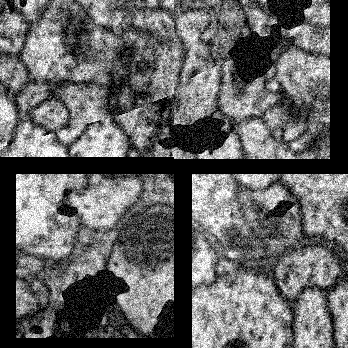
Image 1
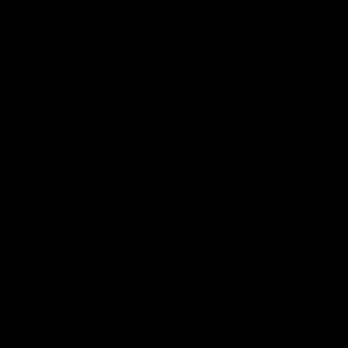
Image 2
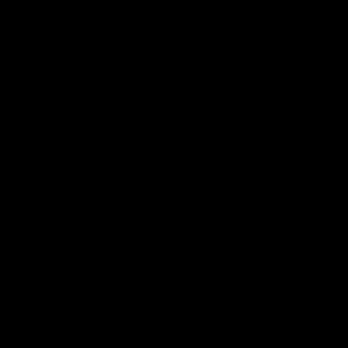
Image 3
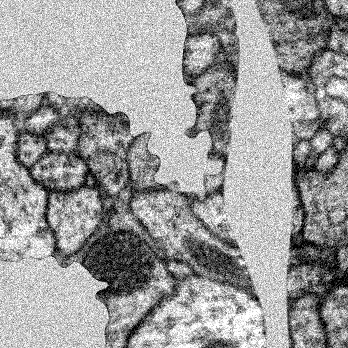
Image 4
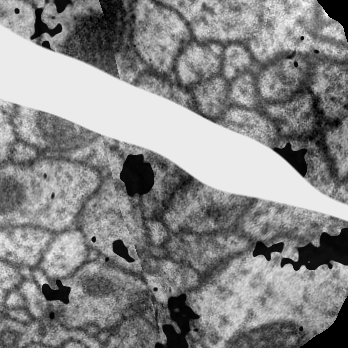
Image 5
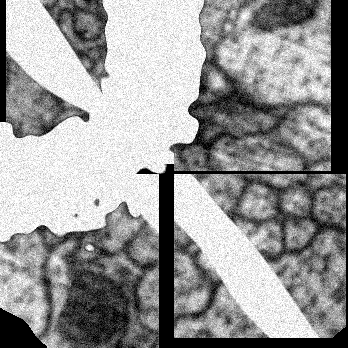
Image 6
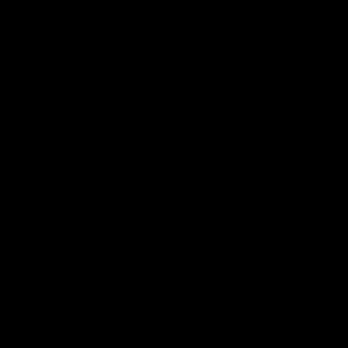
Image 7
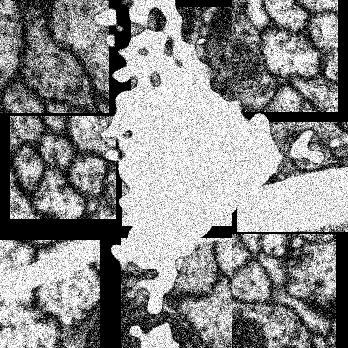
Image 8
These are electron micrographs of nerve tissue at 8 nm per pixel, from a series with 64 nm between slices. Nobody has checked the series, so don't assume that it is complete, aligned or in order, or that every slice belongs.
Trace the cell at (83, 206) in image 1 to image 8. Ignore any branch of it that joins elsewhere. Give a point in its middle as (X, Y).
(73, 289)

